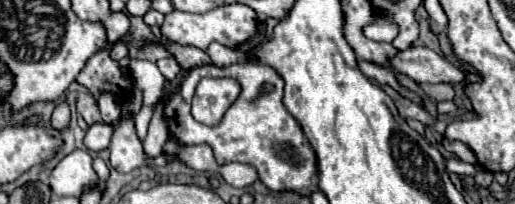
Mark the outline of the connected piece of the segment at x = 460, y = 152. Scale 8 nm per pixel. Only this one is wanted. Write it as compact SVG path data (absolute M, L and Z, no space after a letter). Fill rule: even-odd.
M444 140L442 144L444 144L444 148L446 148L448 152L452 152L452 154L454 154L456 158L460 158L462 162L476 164L476 156L474 156L474 152L472 152L466 144L462 144L462 142L450 142L450 140Z

